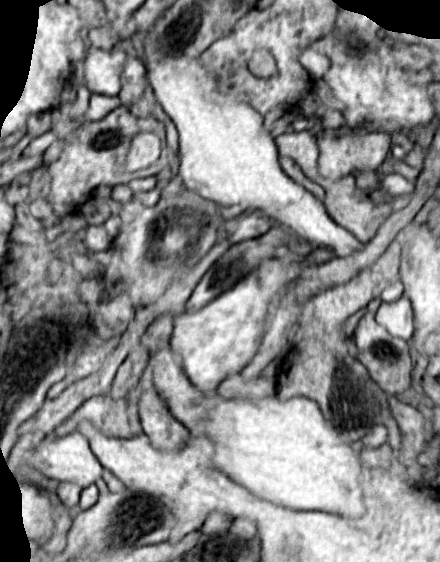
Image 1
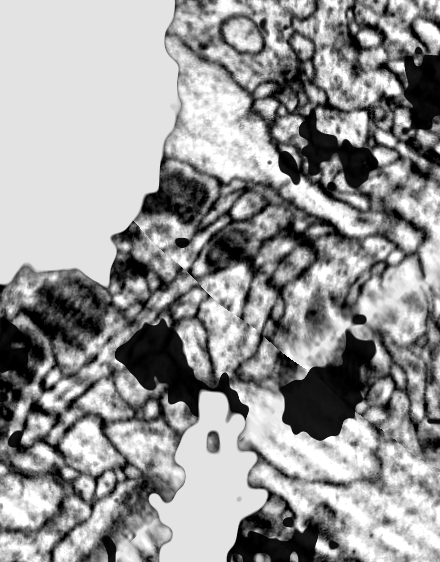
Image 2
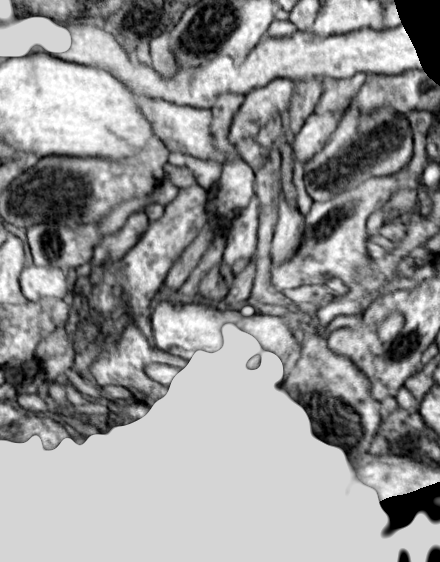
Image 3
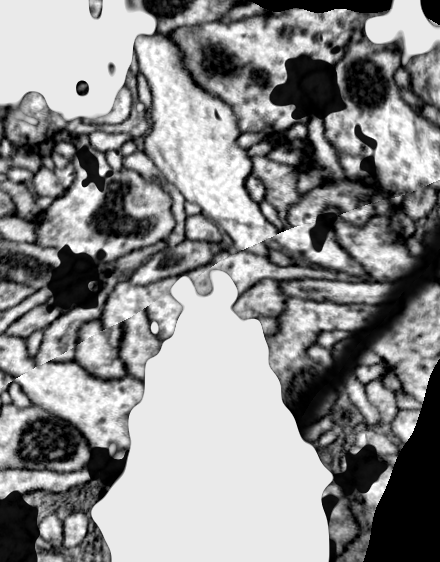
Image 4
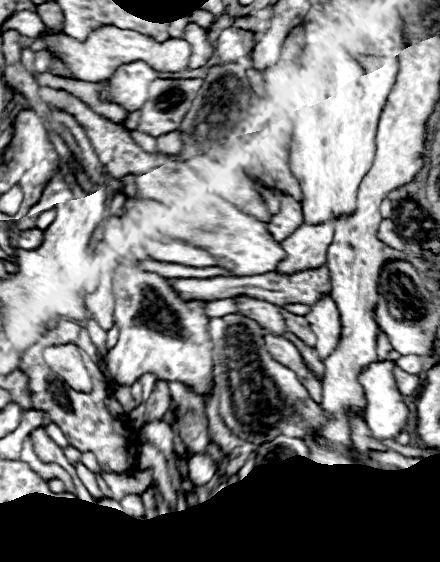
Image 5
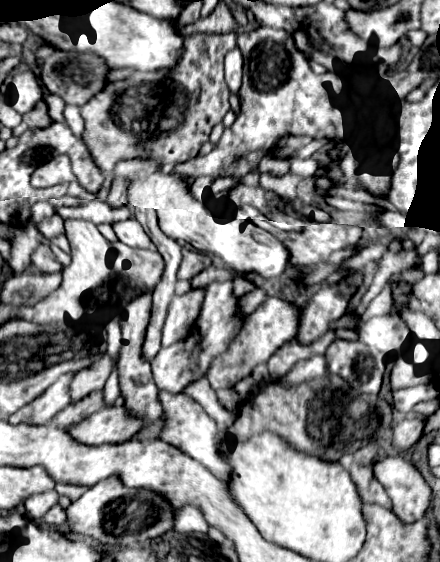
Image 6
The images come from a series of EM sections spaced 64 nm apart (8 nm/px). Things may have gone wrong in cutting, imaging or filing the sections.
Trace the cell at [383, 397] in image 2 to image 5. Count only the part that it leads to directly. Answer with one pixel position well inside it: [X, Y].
[256, 79]

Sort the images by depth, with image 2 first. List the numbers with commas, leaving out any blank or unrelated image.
2, 1, 4, 5, 6, 3

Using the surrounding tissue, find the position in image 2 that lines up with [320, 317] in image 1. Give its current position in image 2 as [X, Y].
[311, 294]

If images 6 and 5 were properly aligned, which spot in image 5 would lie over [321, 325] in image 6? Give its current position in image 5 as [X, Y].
[128, 145]

